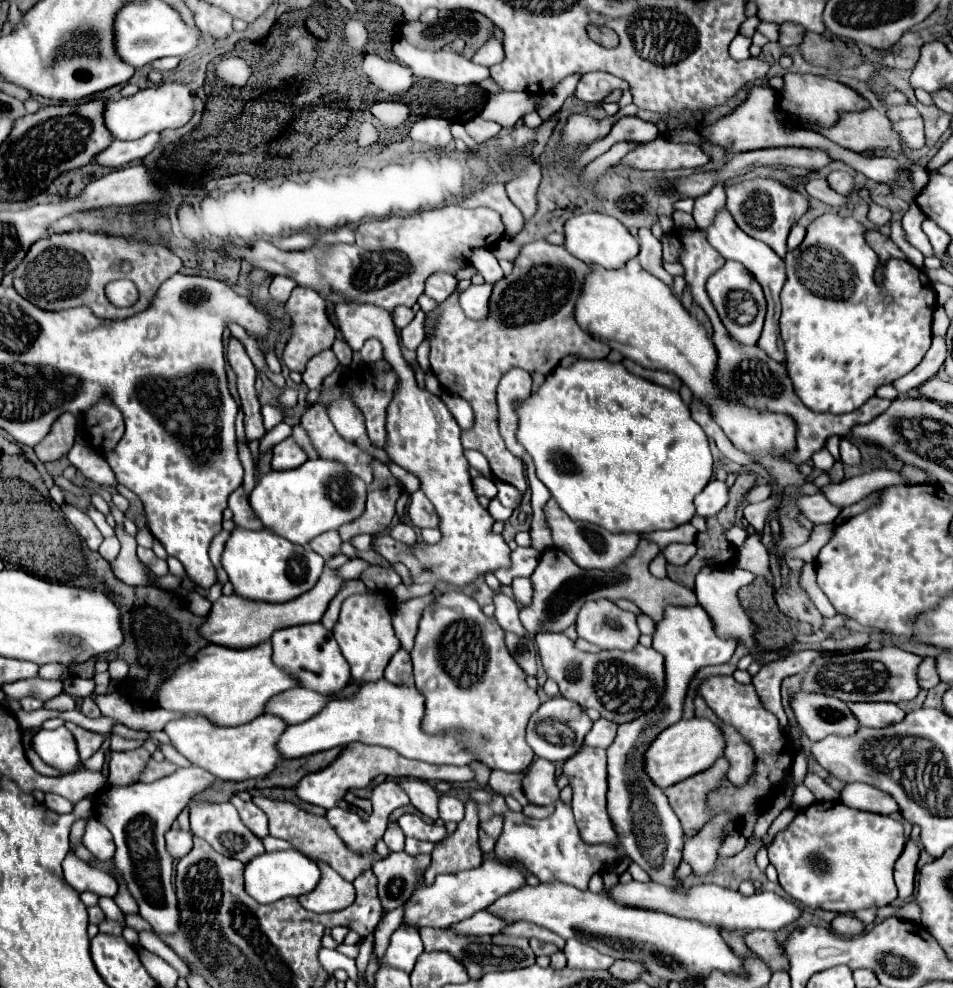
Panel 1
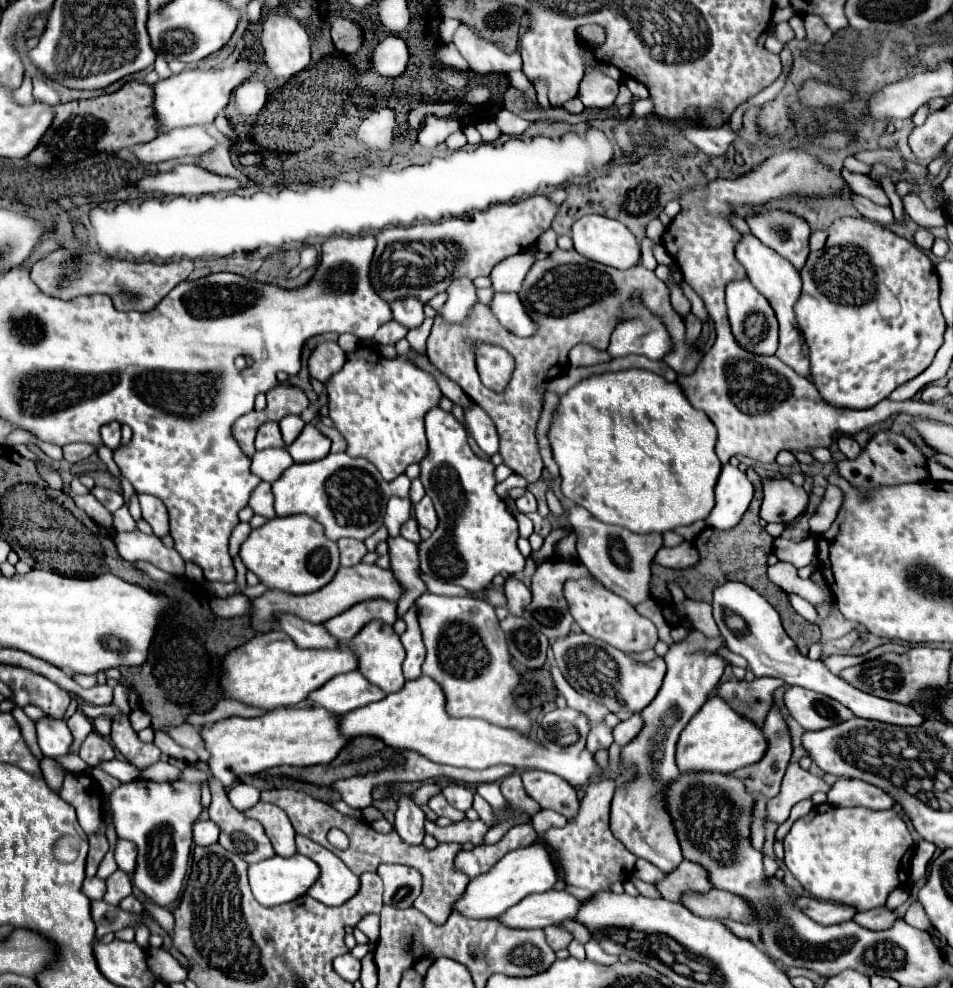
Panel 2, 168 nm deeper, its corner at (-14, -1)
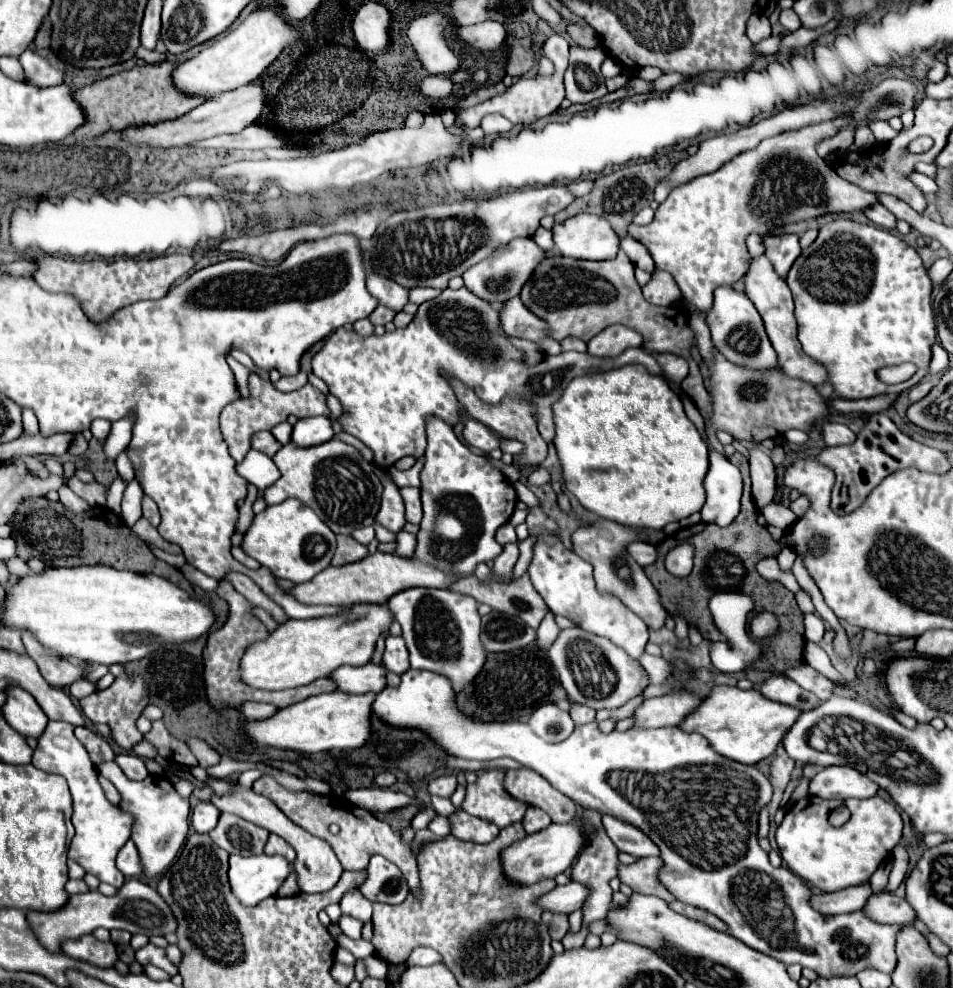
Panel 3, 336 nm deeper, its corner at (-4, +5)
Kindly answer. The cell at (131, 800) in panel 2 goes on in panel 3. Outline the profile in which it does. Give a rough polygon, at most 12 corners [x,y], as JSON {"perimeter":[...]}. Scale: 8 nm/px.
{"perimeter":[[98,765],[136,819],[144,875],[162,875],[190,831],[188,799],[164,775]]}

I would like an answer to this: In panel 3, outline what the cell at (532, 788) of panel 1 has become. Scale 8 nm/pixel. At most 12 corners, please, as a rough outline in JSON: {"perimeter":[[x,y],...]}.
{"perimeter":[[506,769],[504,789],[548,813],[576,819],[576,803],[532,769]]}

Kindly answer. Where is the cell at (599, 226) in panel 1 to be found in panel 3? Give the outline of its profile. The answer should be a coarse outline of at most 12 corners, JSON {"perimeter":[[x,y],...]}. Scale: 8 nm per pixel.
{"perimeter":[[580,213],[552,227],[564,257],[604,261],[620,239],[606,219]]}

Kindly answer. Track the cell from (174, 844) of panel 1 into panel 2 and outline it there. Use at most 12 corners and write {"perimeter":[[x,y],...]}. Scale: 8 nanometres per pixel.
{"perimeter":[[196,821],[194,845],[218,841],[218,827],[212,821]]}

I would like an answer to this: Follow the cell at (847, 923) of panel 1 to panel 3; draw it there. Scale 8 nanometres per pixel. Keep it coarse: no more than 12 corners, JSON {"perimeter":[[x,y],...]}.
{"perimeter":[[892,893],[872,895],[864,913],[872,921],[912,925],[916,911]]}

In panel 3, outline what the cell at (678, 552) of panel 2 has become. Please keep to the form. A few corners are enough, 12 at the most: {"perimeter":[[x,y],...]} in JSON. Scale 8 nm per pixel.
{"perimeter":[[634,541],[626,551],[640,567],[656,561],[652,543]]}

